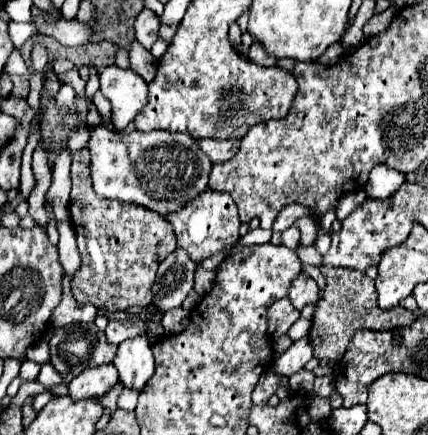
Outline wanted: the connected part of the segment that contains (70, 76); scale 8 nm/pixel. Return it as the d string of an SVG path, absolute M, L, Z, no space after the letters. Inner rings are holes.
M73 68L73 70L65 72L65 74L59 74L59 76L51 70L51 78L55 78L55 80L57 80L57 82L61 82L61 84L65 84L65 82L67 82L67 84L71 84L79 96L85 96L85 82L81 80L81 76L79 76L79 70L77 70L77 68Z

